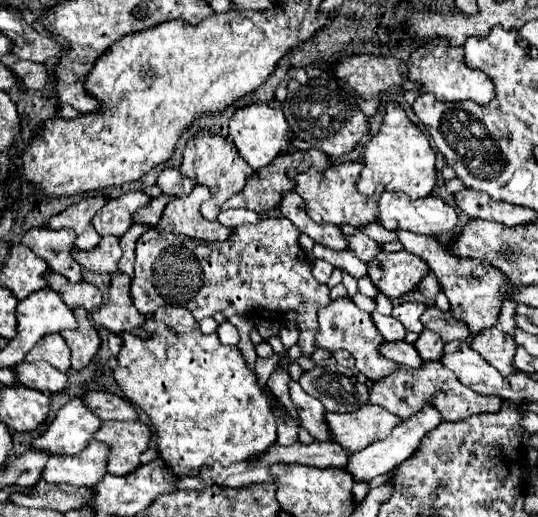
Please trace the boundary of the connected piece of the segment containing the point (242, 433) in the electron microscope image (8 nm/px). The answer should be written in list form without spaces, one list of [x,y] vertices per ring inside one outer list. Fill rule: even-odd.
[[[160,307],[156,315],[146,319],[142,329],[150,333],[148,339],[140,339],[136,333],[128,331],[120,335],[122,349],[112,373],[122,393],[150,417],[156,431],[158,455],[172,467],[172,471],[176,471],[176,475],[196,475],[204,463],[212,461],[222,465],[246,461],[252,455],[264,453],[276,441],[270,391],[260,389],[254,371],[246,367],[236,347],[222,345],[216,333],[202,335],[192,313],[184,307]]]

